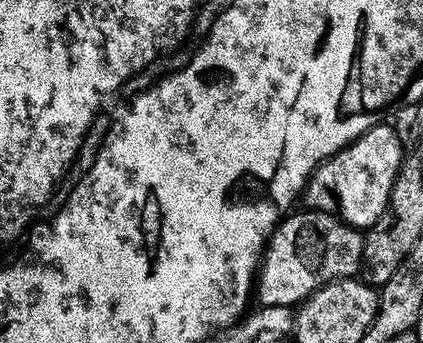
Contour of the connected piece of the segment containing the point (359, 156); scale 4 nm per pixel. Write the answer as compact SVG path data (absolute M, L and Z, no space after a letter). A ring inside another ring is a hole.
M384 122L367 128L354 142L335 152L329 160L323 160L308 180L302 193L309 209L328 212L339 217L351 228L367 230L388 209L390 194L398 178L398 170L404 153L404 140Z

